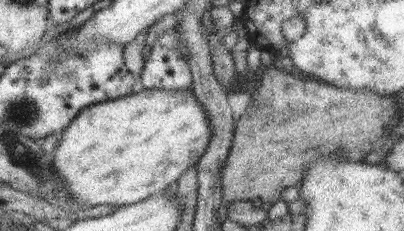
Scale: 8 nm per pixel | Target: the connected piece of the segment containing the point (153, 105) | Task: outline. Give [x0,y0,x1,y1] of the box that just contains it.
[51,89,211,206]

